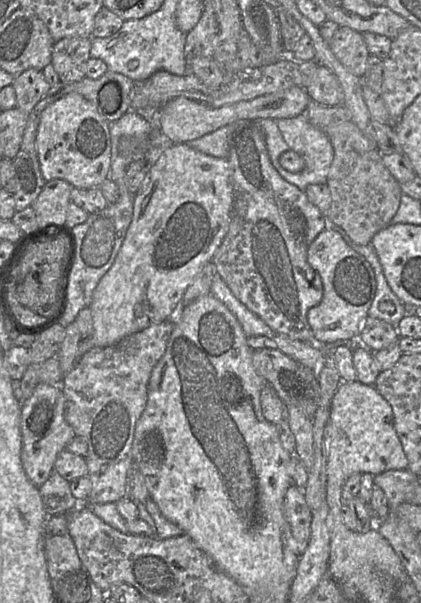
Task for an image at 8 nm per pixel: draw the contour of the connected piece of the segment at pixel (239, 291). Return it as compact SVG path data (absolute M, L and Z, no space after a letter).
M234 123L236 129L226 158L231 169L234 199L228 231L212 259L215 273L223 279L233 295L276 334L312 342L313 333L307 313L321 302L323 283L319 273L307 261L307 250L326 228L326 217L308 200L303 190L287 182L278 173L270 160L264 134L257 123Z

